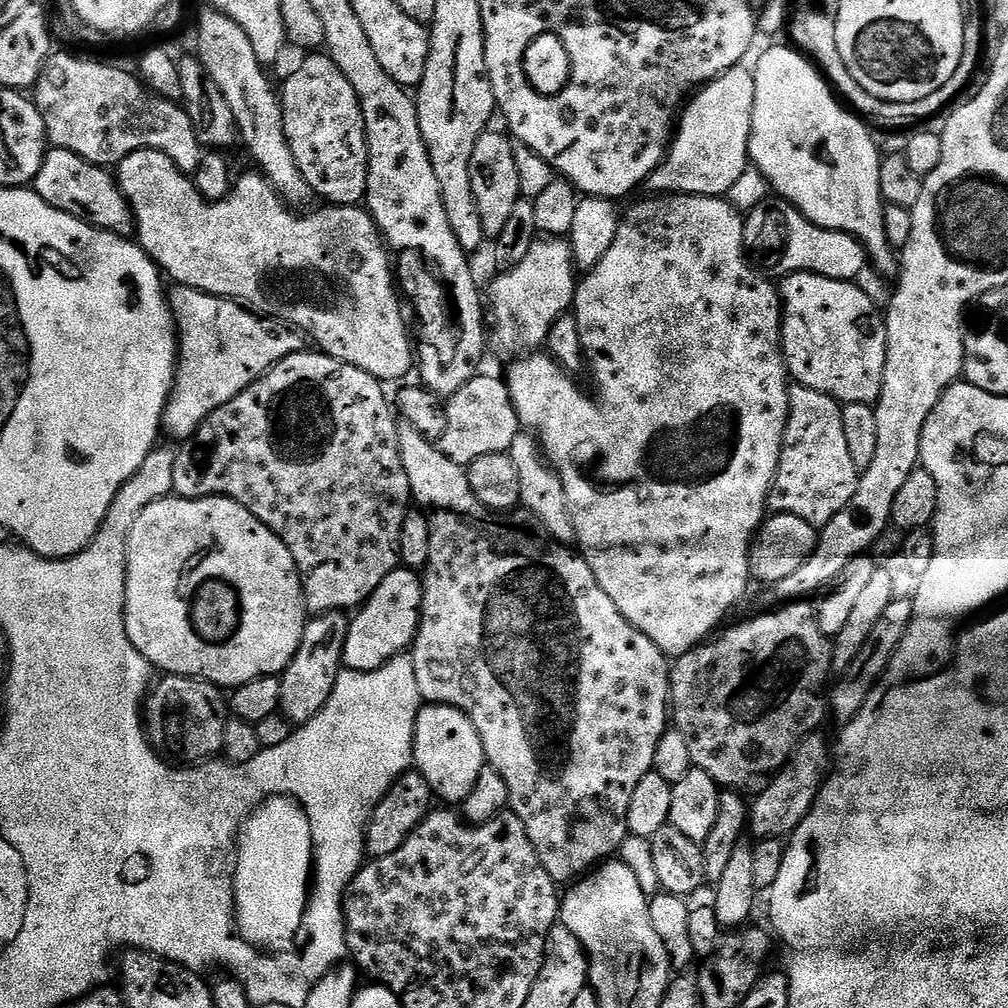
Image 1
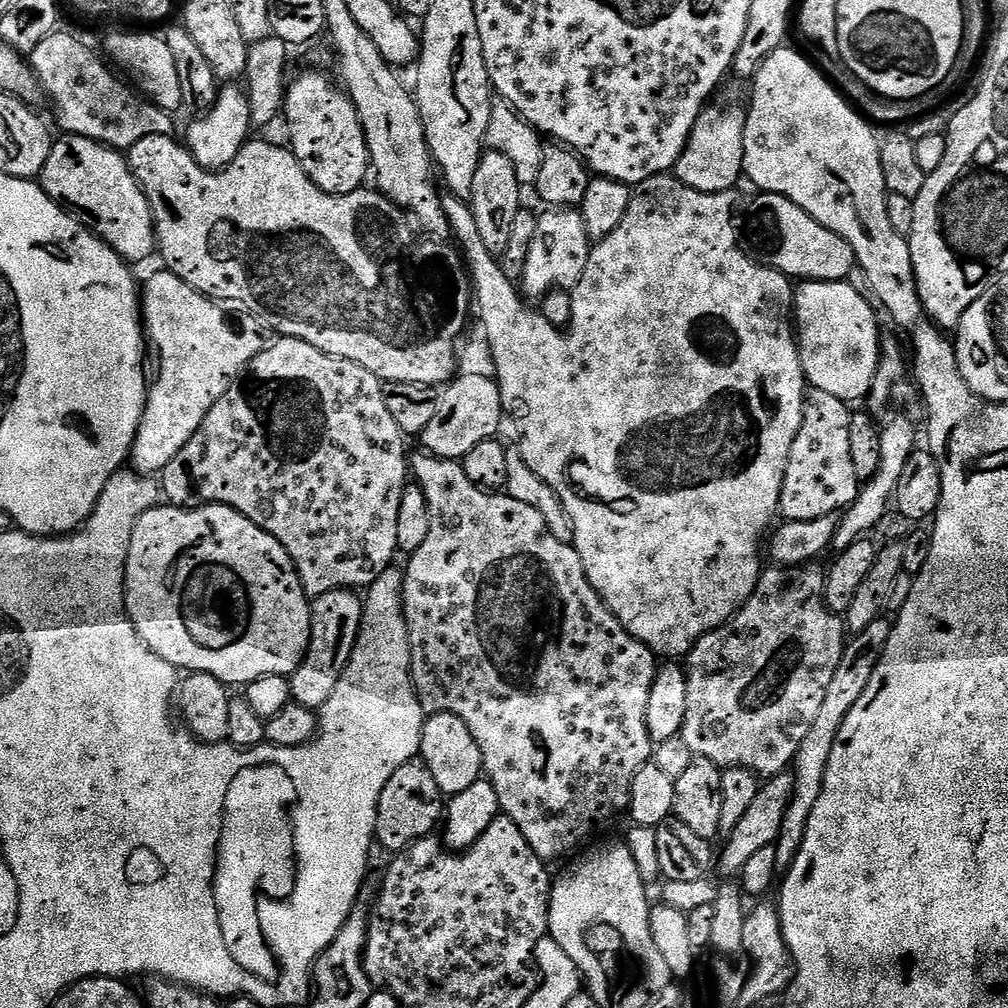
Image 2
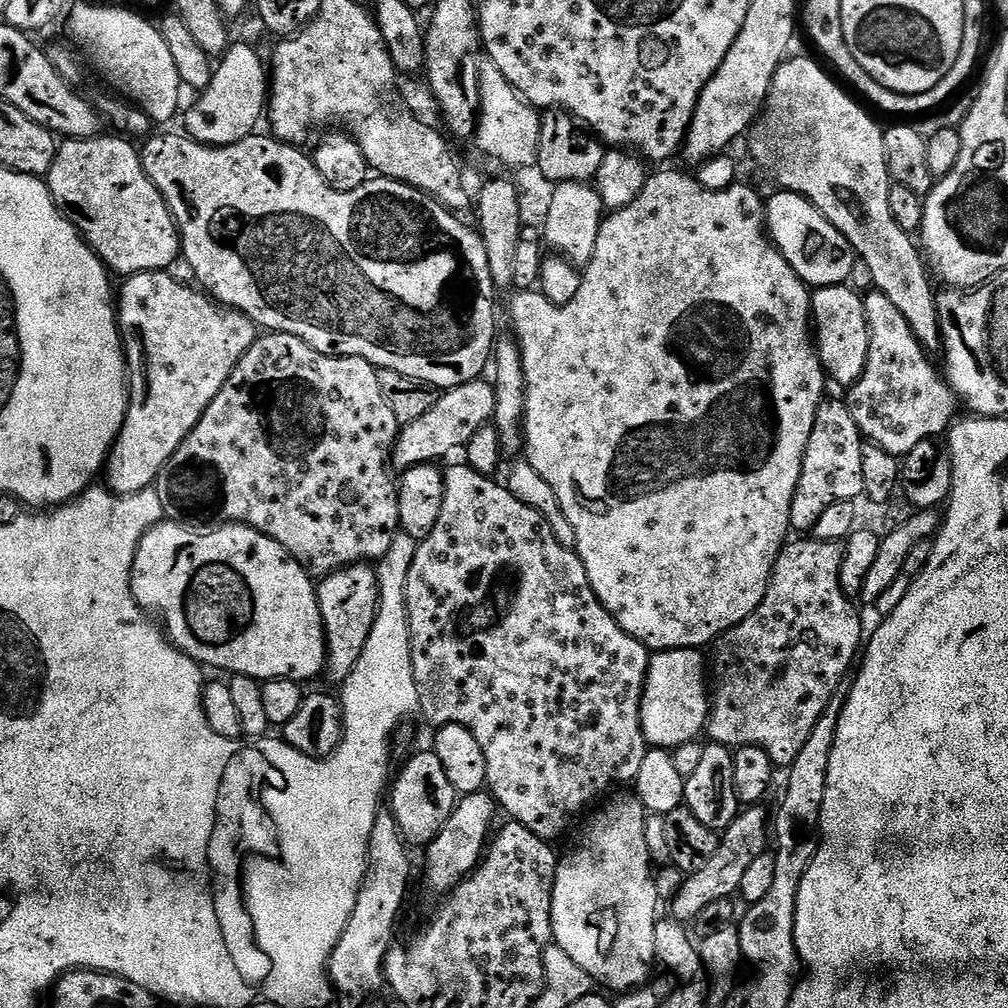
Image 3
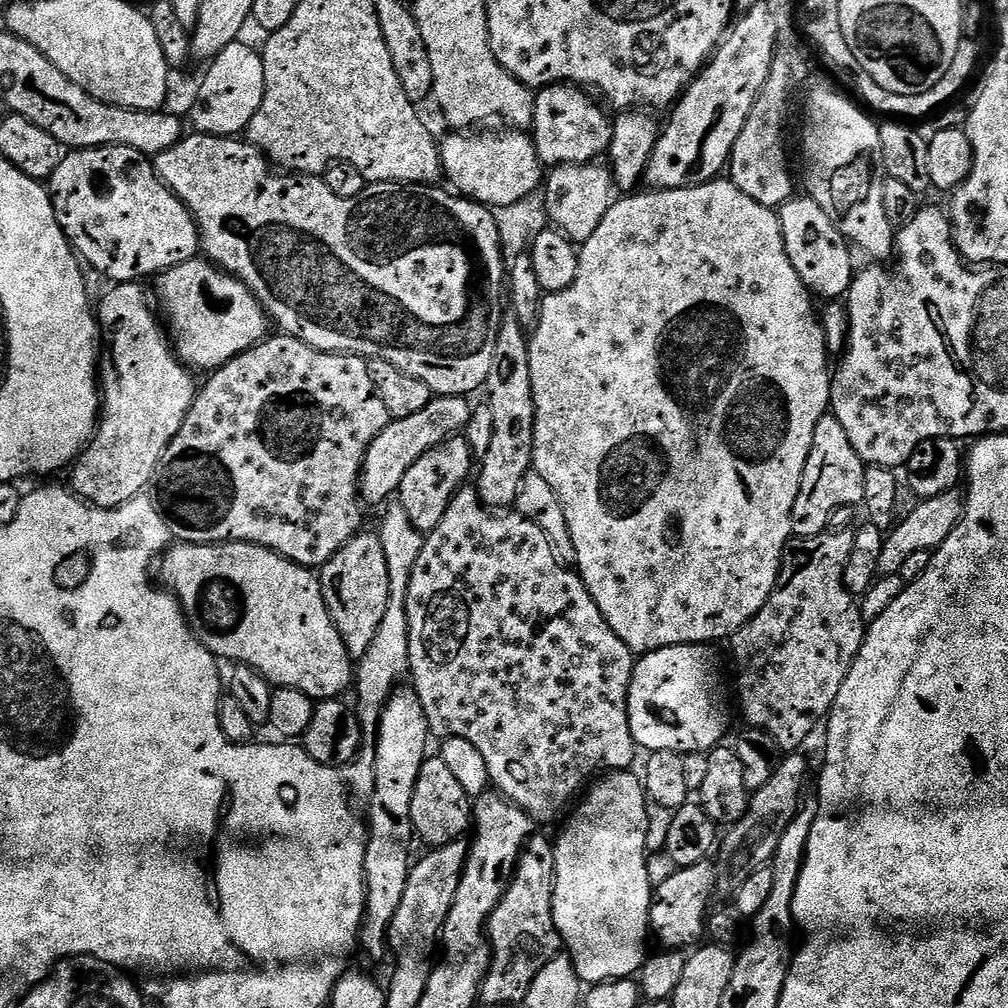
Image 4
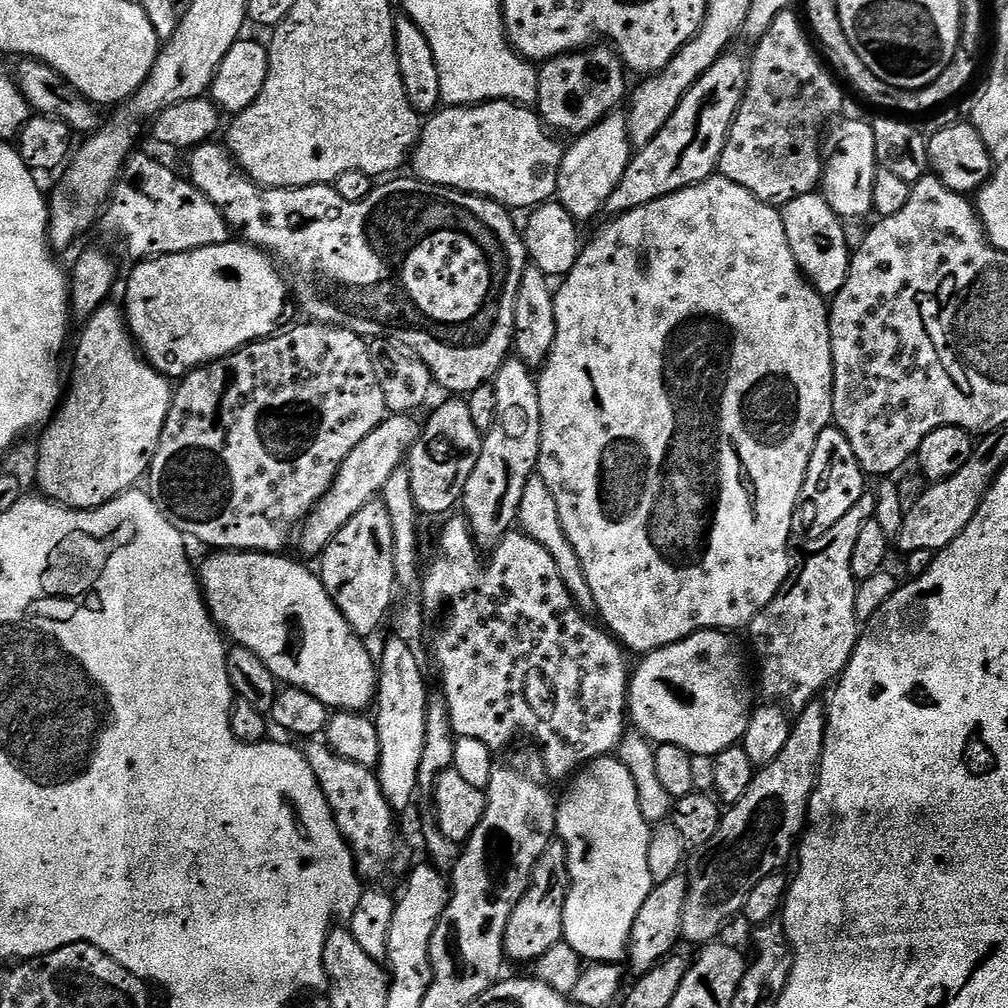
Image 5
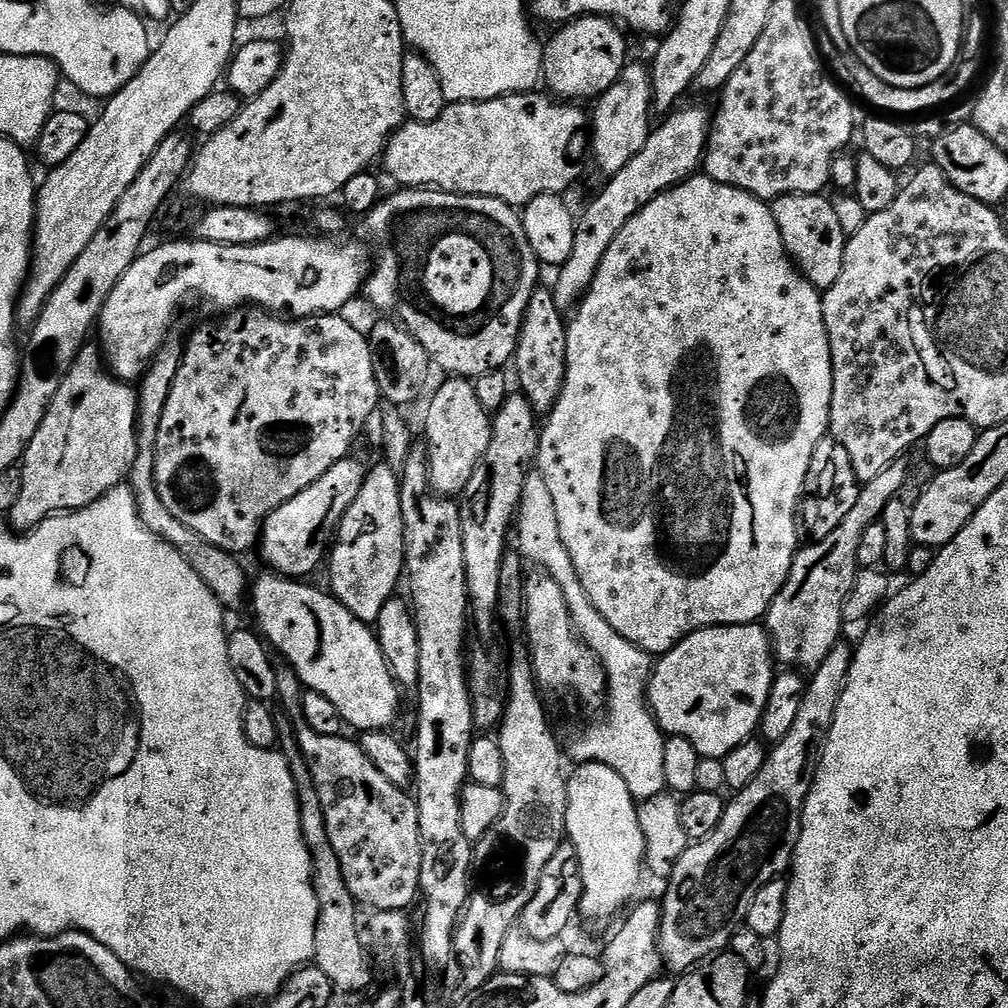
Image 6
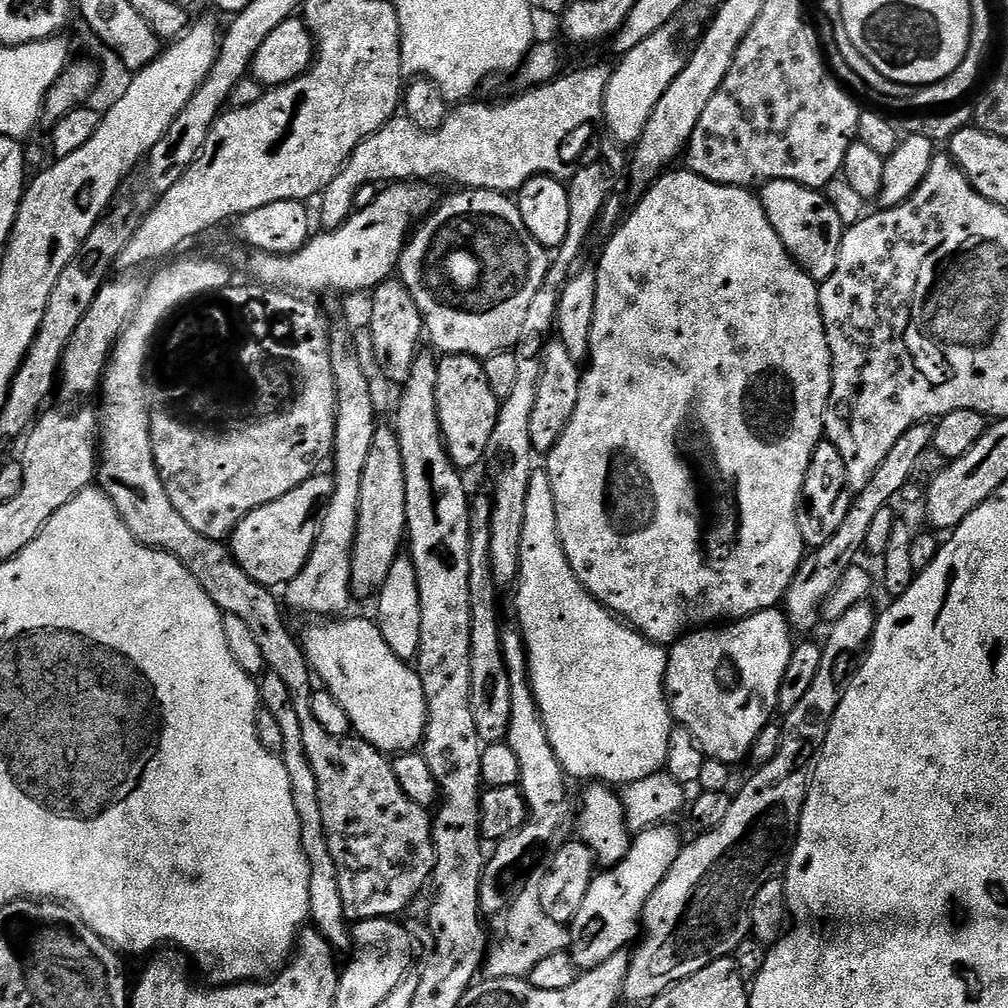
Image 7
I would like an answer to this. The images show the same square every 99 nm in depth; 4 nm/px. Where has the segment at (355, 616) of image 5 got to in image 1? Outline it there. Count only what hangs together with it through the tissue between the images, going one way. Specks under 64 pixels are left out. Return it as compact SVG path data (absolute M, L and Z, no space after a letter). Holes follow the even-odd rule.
M324 612L321 616L312 616L305 623L302 642L280 676L280 712L289 725L306 723L322 710L322 706L326 706L326 698L330 698L330 690L342 671L349 623L349 617L342 612Z

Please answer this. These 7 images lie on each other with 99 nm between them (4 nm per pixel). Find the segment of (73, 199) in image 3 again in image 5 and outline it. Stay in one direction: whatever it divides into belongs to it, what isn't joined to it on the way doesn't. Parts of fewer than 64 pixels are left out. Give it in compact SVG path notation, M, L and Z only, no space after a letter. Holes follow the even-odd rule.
M129 156L106 205L102 224L103 220L105 238L117 244L132 262L227 244L230 240L226 218L207 194L194 187L191 179L183 180L152 156Z

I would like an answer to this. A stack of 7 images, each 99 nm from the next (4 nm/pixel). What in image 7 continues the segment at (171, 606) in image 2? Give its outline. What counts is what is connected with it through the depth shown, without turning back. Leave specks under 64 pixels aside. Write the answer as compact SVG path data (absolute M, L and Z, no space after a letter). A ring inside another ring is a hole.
M356 616L353 620L344 620L348 618L324 618L319 622L312 622L308 629L302 635L302 647L304 649L304 656L308 659L308 665L311 666L315 679L320 680L323 687L334 698L338 698L338 702L342 706L342 710L346 710L346 714L352 723L352 732L355 733L359 739L364 740L367 744L372 744L379 752L385 754L403 754L405 752L415 752L423 745L424 731L426 730L426 722L428 721L428 711L426 710L426 694L422 690L422 682L420 681L420 673L416 671L415 667L407 660L400 660L390 650L390 646L386 646L386 638L382 638L382 634L378 630L375 619L368 618L363 620L362 617Z

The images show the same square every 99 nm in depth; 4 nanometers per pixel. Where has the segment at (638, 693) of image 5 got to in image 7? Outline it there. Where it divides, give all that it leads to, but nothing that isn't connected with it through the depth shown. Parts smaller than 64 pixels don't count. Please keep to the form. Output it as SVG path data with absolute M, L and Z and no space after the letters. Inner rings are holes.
M775 607L756 612L745 620L693 630L676 641L676 656L674 652L674 658L668 661L666 677L668 707L672 709L673 721L696 736L707 759L729 766L737 766L749 759L754 738L758 738L758 734L773 723L775 716L772 715L777 715L778 690L782 686L782 674L786 674L786 666L790 666L790 654L794 647L792 636L794 629L787 615Z

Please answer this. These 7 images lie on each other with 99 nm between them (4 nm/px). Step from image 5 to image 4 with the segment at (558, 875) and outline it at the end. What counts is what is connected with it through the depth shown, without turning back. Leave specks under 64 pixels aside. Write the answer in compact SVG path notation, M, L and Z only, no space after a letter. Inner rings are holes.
M539 834L524 845L520 864L506 894L488 919L488 942L492 950L492 966L480 988L480 1000L488 1004L520 1004L528 999L528 991L538 978L538 970L553 960L562 948L560 932L554 922L554 890L556 862L554 844Z

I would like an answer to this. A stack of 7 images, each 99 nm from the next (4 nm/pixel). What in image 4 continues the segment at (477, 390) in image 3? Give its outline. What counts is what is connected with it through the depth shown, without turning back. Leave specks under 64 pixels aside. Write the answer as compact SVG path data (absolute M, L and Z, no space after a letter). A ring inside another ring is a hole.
M436 396L418 414L410 418L392 420L370 446L364 459L364 470L360 474L360 494L365 505L391 501L400 491L406 470L422 458L434 446L438 446L449 436L463 433L464 427L473 423L472 408L463 396Z

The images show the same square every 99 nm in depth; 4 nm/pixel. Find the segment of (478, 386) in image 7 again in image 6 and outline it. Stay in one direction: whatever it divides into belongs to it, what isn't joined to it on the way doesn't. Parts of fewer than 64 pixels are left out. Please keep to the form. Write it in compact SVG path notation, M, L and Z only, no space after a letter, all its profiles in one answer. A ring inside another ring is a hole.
M448 378L432 396L424 416L424 436L428 449L428 477L438 496L463 497L476 465L484 459L492 437L492 416L484 409L471 379Z

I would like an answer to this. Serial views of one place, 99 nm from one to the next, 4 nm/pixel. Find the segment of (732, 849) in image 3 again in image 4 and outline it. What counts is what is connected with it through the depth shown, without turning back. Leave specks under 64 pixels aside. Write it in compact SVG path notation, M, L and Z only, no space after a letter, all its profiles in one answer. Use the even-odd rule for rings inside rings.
M703 860L694 866L677 868L666 882L655 885L652 894L652 909L648 915L650 932L653 937L661 940L663 947L668 950L684 950L687 944L695 945L699 936L706 932L706 917L710 911L712 896L716 892L715 863Z

